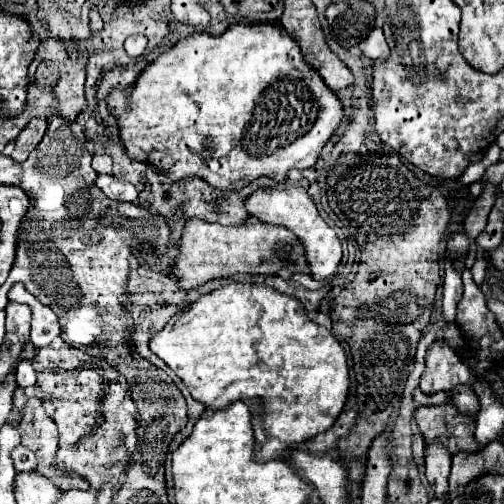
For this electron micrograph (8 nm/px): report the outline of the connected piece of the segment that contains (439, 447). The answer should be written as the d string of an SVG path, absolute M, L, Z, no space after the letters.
M441 442L425 448L425 476L433 486L435 498L447 498L449 494L449 472L451 472L451 454Z

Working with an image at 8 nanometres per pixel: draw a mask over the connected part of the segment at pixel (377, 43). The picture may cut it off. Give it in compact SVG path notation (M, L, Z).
M375 28L361 44L359 44L361 52L371 58L371 60L387 60L389 58L389 46L385 42L385 36L383 36L383 30L381 28Z

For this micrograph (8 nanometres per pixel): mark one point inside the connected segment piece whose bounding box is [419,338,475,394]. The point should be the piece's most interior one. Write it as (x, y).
(443, 368)

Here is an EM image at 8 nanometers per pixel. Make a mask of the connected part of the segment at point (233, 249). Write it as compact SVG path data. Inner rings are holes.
M187 220L179 238L175 268L169 272L169 276L179 280L181 290L193 290L215 278L229 278L237 274L275 274L279 268L291 266L299 256L303 256L303 244L283 226L263 222L221 226L203 220Z

